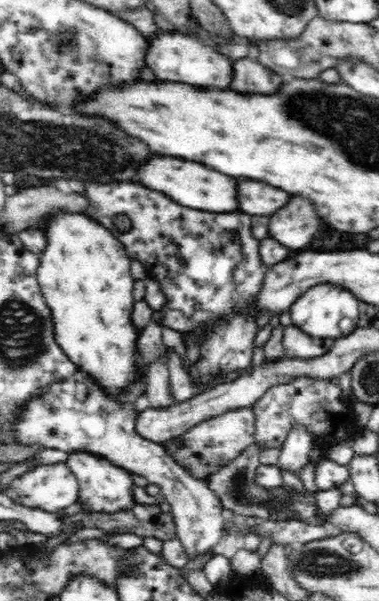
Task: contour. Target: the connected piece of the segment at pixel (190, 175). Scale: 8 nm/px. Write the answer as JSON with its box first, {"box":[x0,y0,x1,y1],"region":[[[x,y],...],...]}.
{"box":[135,154,239,210],"region":[[[155,154],[153,158],[139,164],[135,170],[139,182],[151,190],[159,190],[167,194],[171,200],[179,202],[187,208],[197,210],[239,210],[239,202],[235,202],[235,182],[226,174],[211,170],[210,166],[203,166],[199,162],[187,162],[182,158],[169,158]]]}

